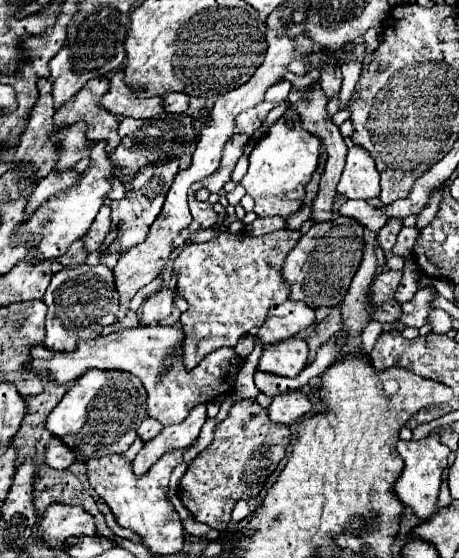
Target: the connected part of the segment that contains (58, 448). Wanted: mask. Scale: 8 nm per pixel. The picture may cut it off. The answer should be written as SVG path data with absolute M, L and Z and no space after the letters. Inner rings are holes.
M52 438L50 440L50 446L48 446L48 452L46 452L46 464L50 464L52 468L68 468L72 466L76 460L74 452L60 440L60 438Z

